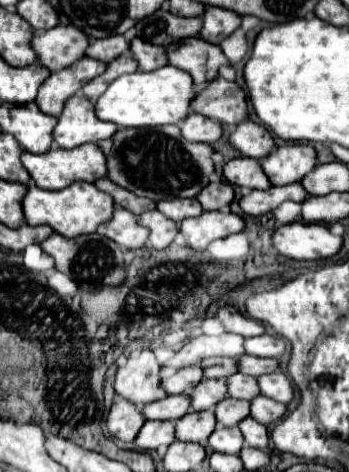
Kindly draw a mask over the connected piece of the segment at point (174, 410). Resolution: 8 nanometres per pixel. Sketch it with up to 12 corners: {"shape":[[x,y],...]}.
{"shape":[[187,394],[143,406],[147,420],[175,422],[191,412]]}

